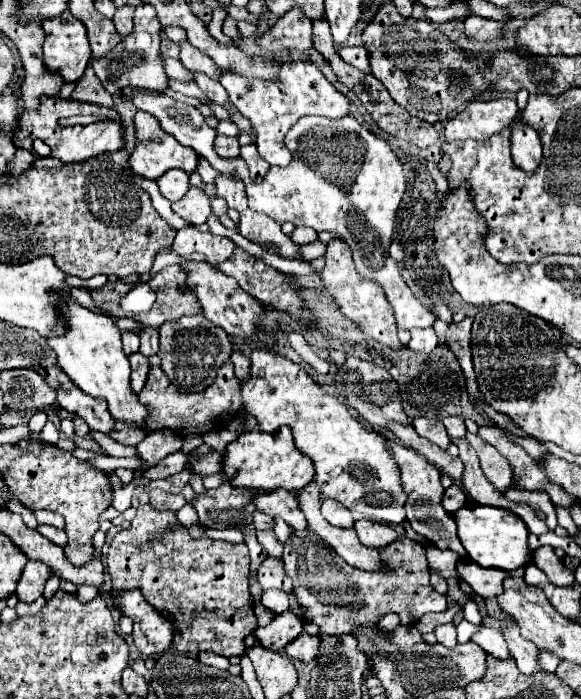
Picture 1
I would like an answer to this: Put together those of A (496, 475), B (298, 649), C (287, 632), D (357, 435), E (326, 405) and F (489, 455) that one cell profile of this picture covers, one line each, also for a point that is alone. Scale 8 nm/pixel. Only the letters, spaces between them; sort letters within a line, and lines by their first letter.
A F
B
C
D E

